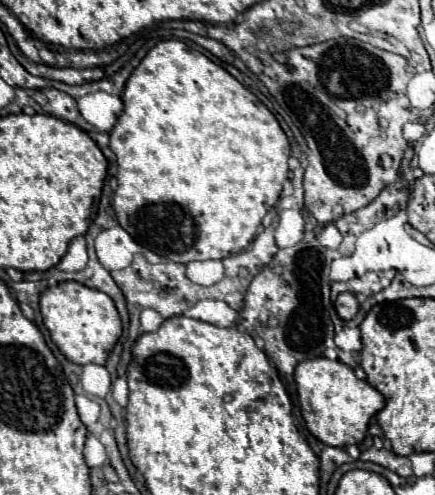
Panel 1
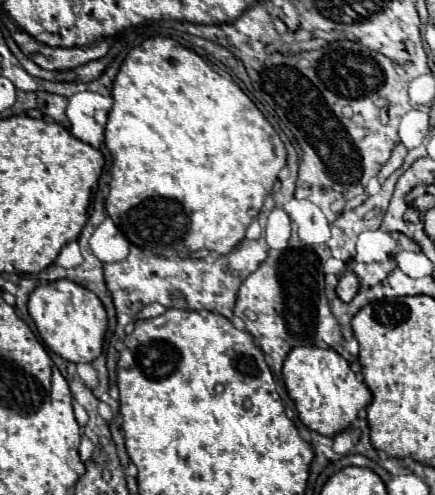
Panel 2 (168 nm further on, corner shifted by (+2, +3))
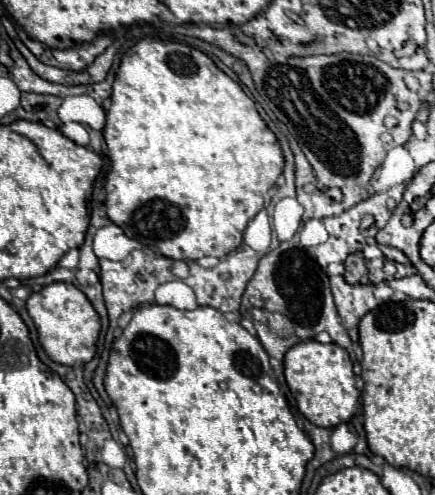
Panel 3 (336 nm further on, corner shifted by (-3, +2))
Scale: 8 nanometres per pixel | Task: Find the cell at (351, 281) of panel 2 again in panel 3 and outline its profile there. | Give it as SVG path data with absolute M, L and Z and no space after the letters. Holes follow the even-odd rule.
M352 253L348 255L348 259L344 261L346 265L346 273L344 273L344 279L348 283L360 283L364 281L364 275L368 273L366 265L364 265L364 257L360 253Z

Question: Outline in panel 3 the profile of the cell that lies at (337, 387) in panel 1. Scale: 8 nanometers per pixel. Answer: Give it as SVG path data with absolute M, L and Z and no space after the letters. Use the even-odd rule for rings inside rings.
M314 339L296 343L286 351L284 375L300 413L318 427L332 429L348 421L358 409L360 391L356 389L352 361L348 351L336 343L318 343Z

